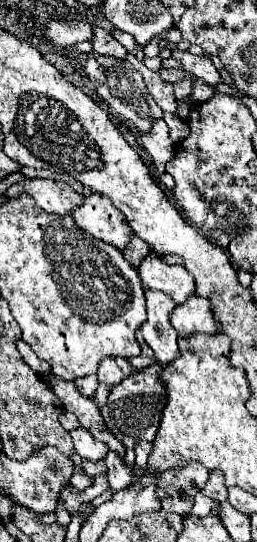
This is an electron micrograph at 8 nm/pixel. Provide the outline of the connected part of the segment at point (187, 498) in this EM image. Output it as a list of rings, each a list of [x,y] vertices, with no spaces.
[[[189,462],[183,468],[171,468],[171,470],[157,472],[155,492],[165,510],[169,508],[169,512],[187,516],[187,512],[193,506],[195,494],[205,486],[207,478],[209,478],[209,470],[203,464]]]

